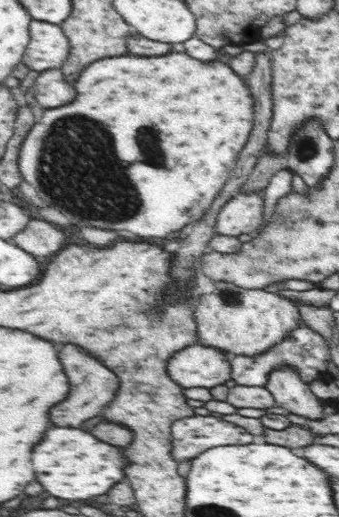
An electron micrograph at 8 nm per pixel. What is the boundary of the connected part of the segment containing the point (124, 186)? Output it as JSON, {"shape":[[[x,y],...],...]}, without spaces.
{"shape":[[[172,52],[166,56],[142,58],[142,56],[116,56],[92,62],[74,84],[76,98],[60,108],[44,110],[41,120],[34,124],[24,140],[18,158],[19,171],[28,184],[31,184],[48,206],[54,206],[58,212],[74,214],[70,220],[76,226],[94,226],[94,228],[108,228],[108,230],[128,230],[136,236],[144,238],[164,238],[166,234],[176,234],[191,222],[196,222],[204,216],[214,199],[220,194],[224,182],[228,180],[230,172],[234,170],[238,152],[224,152],[224,150],[242,150],[250,138],[250,130],[254,126],[254,100],[244,84],[244,80],[222,62],[202,62],[184,52]]]}

